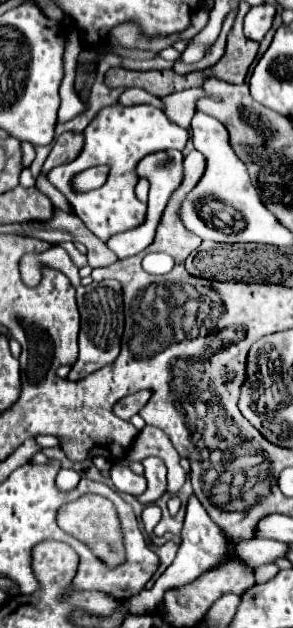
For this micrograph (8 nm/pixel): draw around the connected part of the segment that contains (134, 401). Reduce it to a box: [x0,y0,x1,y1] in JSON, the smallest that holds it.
[112,389,151,421]

